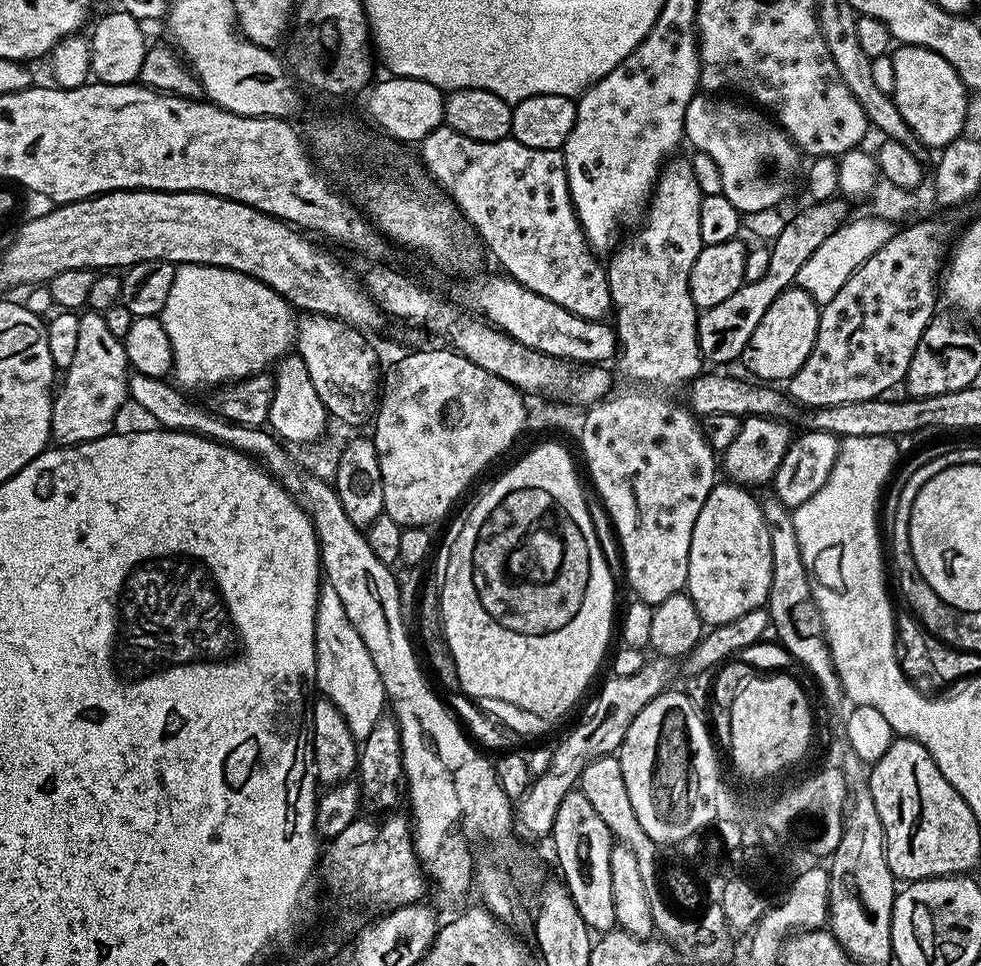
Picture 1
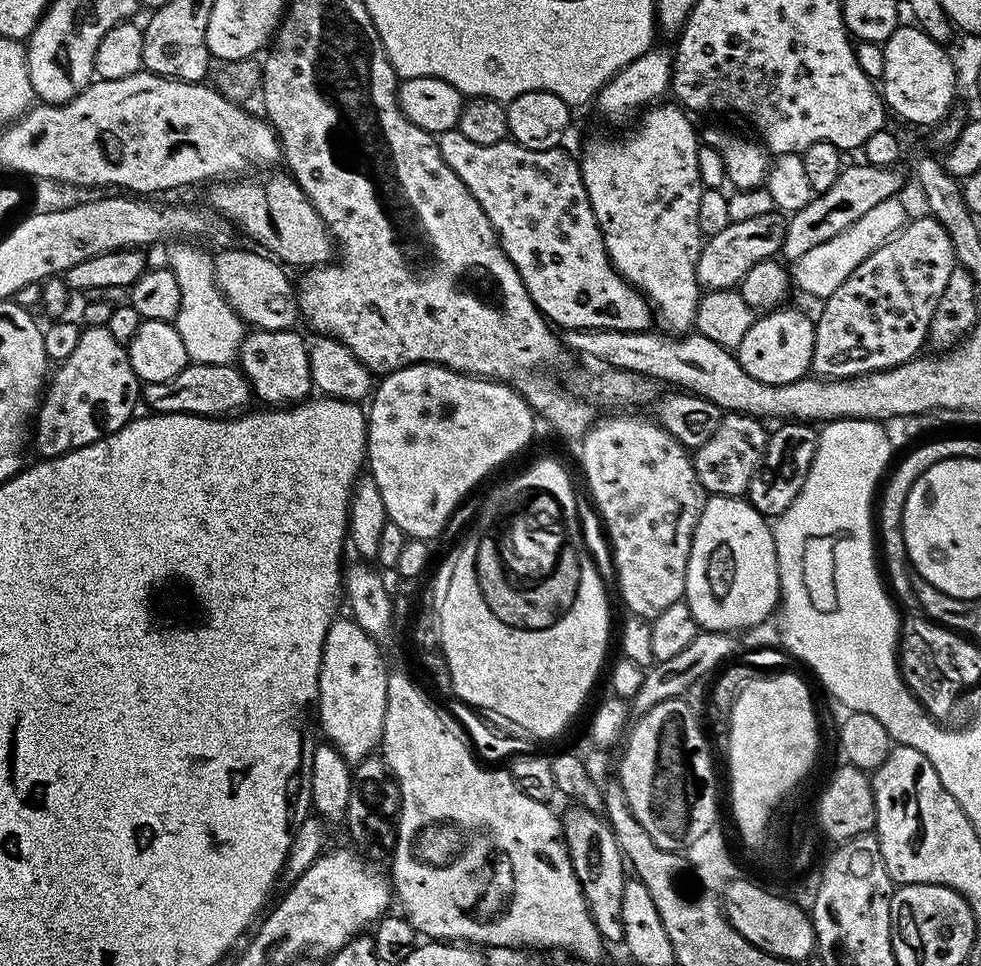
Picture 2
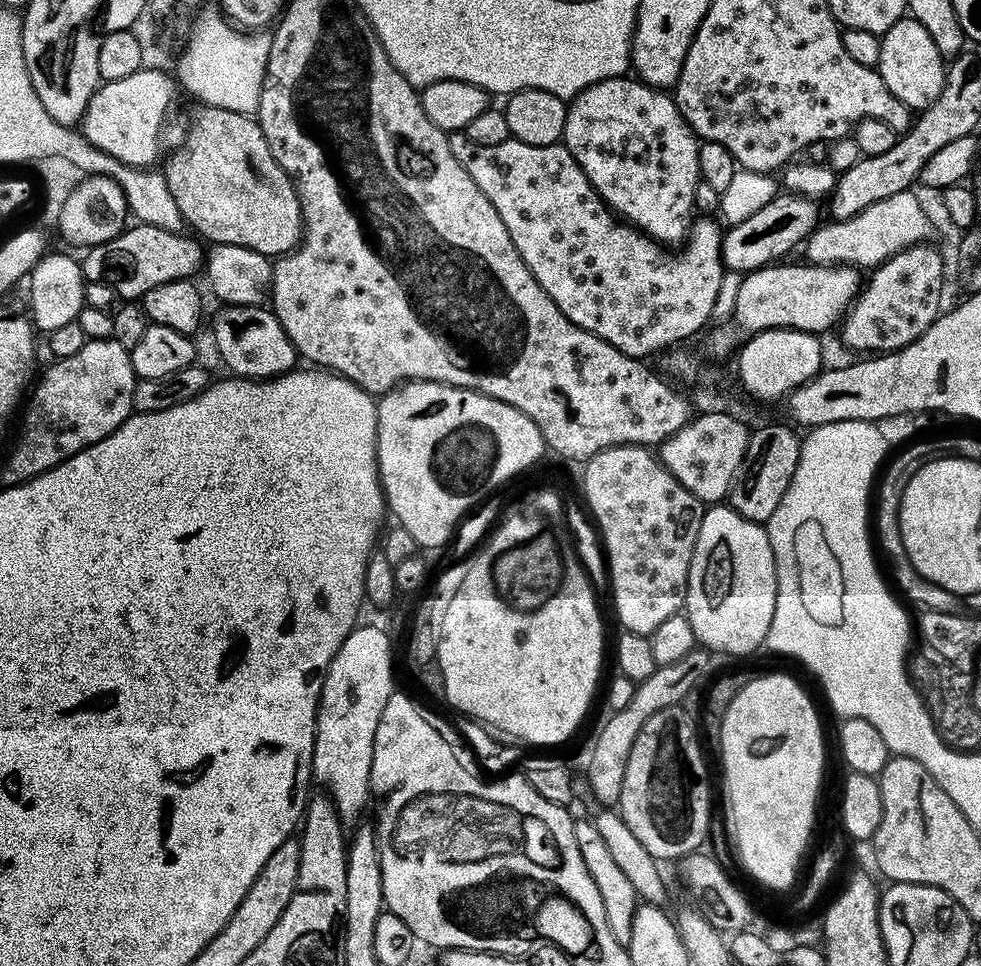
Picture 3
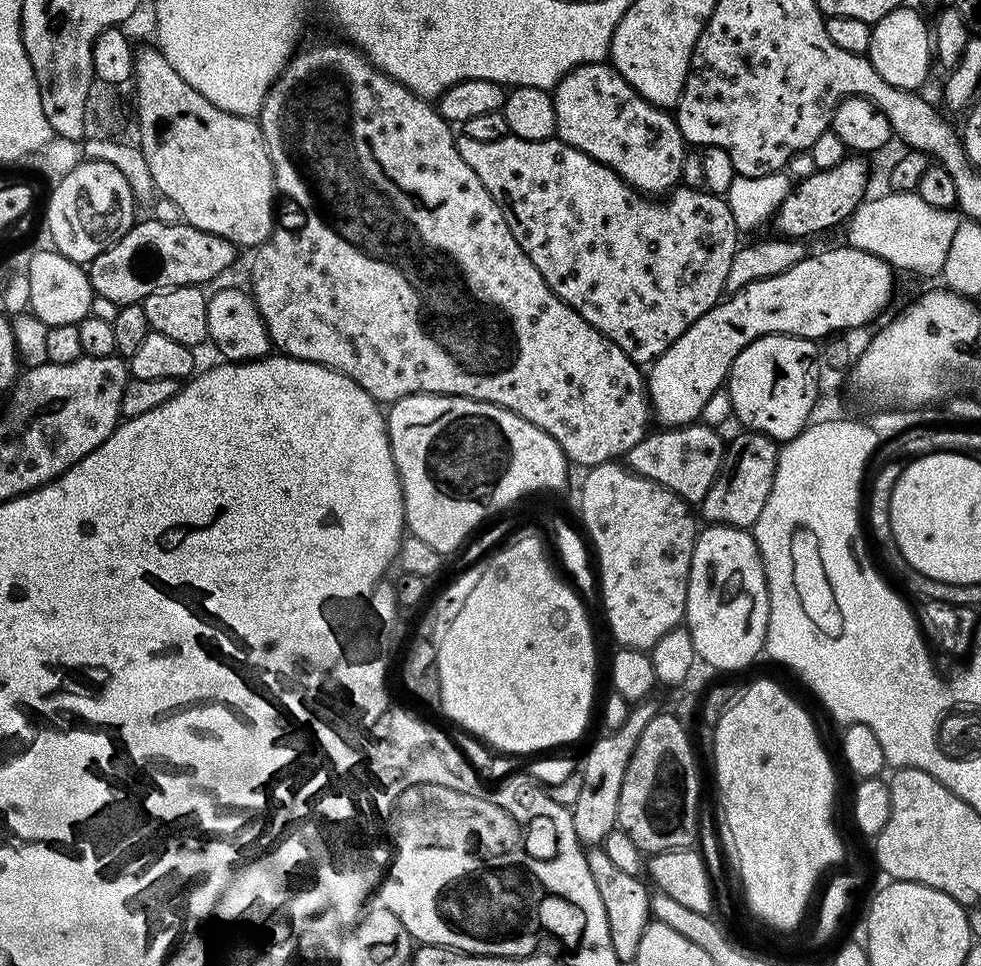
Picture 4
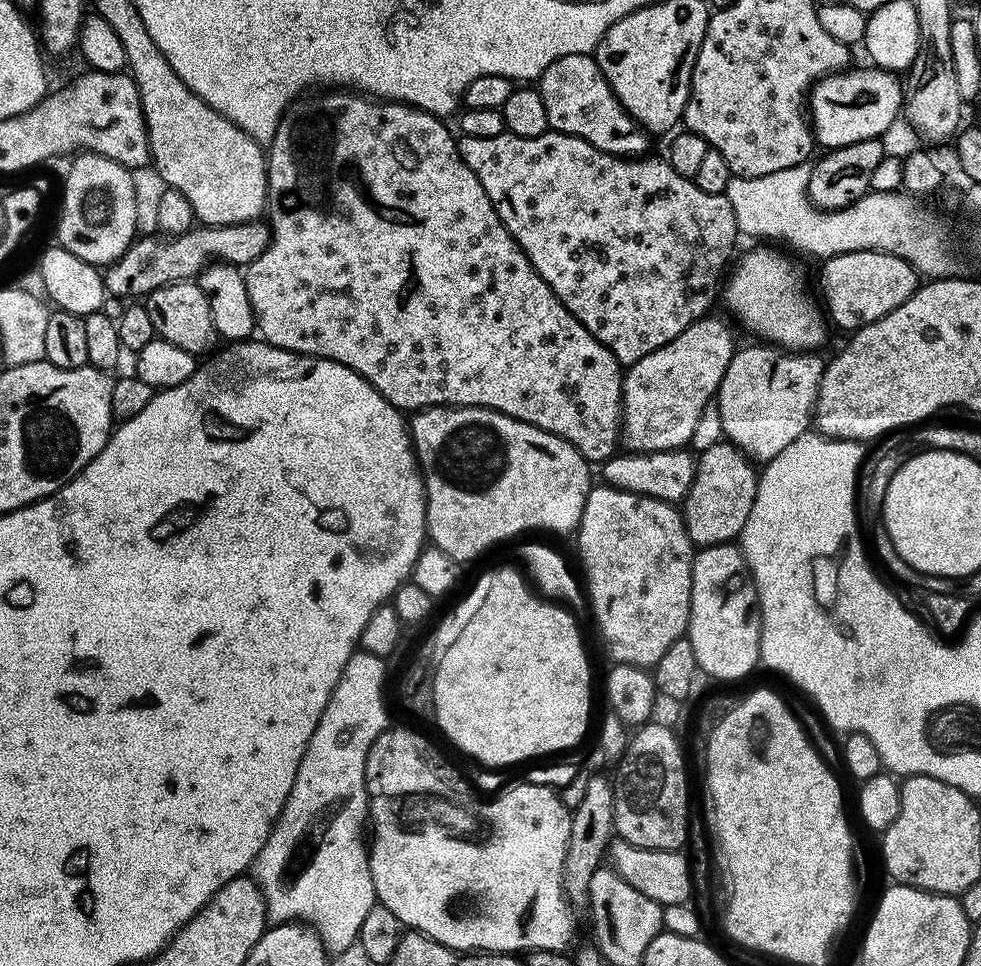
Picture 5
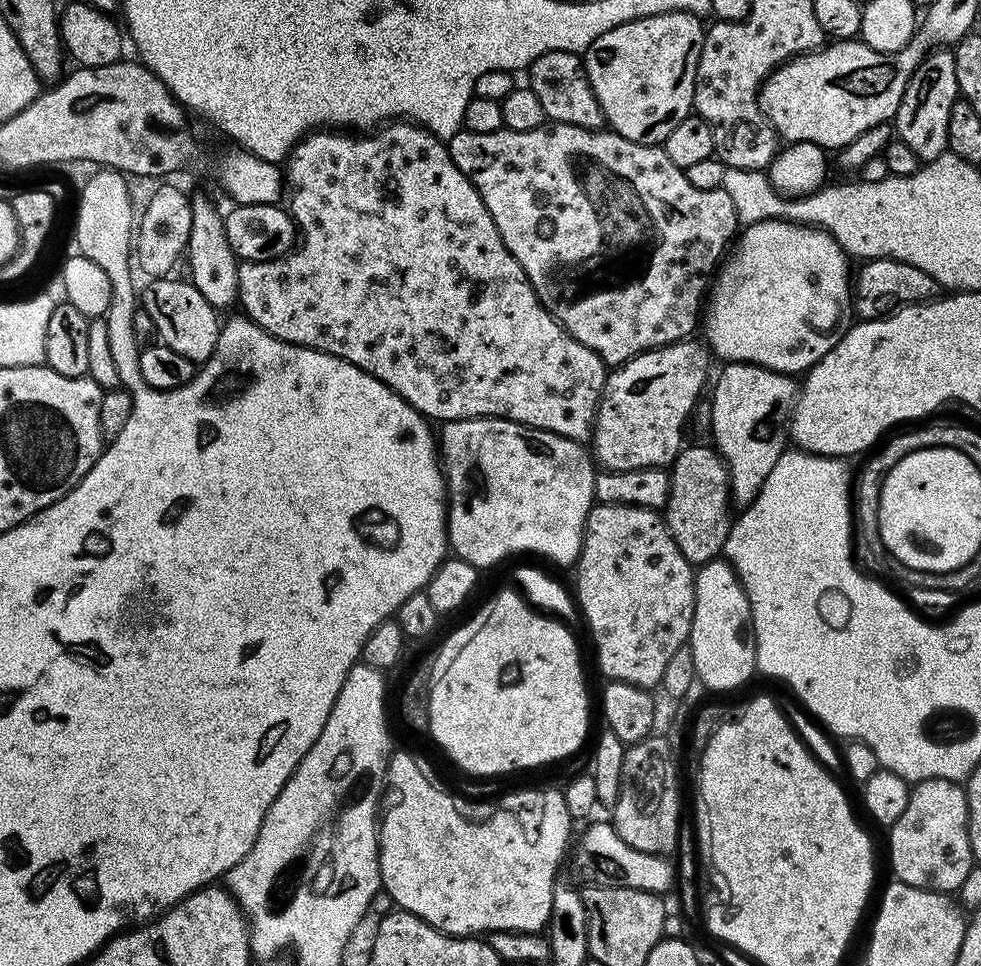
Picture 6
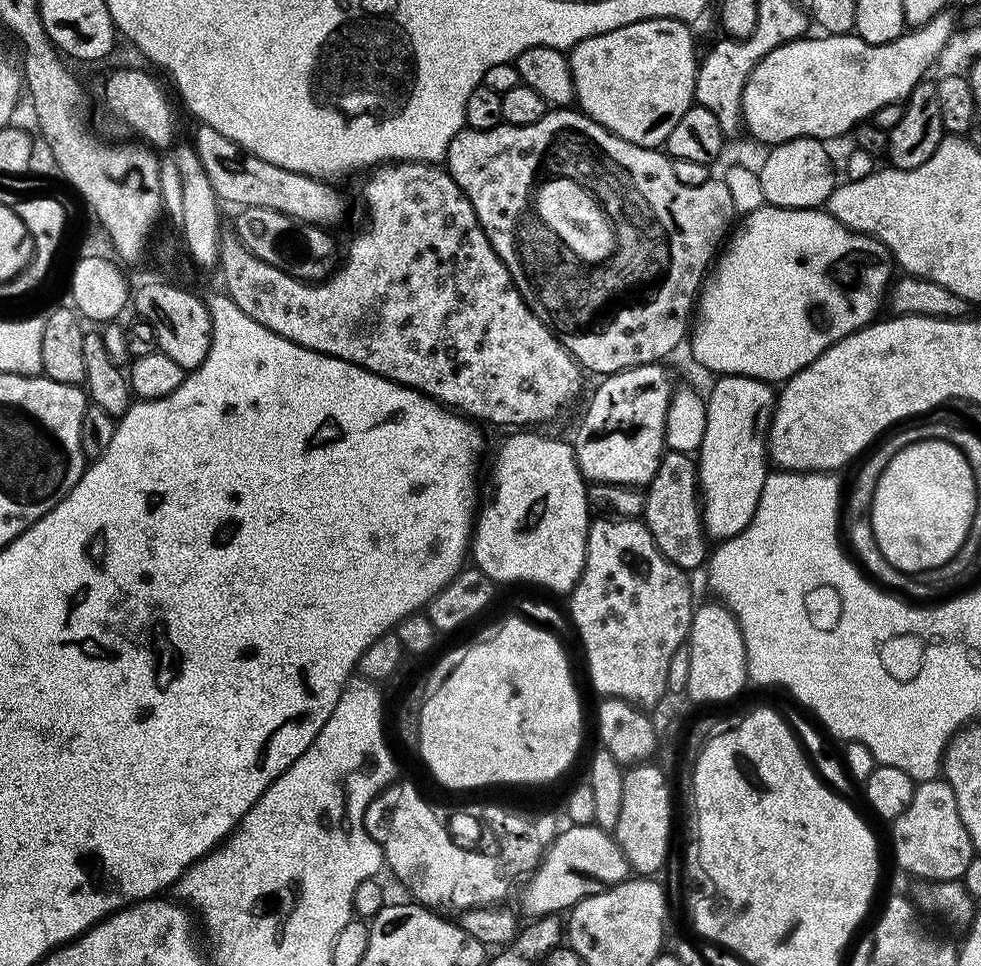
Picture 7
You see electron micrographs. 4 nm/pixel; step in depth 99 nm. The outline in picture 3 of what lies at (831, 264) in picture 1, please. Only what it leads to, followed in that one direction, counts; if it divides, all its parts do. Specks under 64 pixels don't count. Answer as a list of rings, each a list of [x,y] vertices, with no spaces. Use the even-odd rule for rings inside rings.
[[[915,191],[890,194],[890,198],[882,198],[882,202],[874,202],[874,206],[866,206],[858,214],[854,214],[845,220],[831,219],[828,224],[821,223],[808,235],[802,252],[805,252],[809,264],[847,264],[857,270],[871,270],[877,264],[886,262],[894,254],[906,250],[915,244],[923,244],[933,235],[932,224],[925,212],[925,205],[915,196]]]

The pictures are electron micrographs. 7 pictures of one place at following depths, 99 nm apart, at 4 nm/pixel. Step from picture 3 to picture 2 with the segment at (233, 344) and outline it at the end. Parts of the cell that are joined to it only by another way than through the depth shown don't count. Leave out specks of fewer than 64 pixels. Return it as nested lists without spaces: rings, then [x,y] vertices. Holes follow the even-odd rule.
[[[268,329],[252,330],[245,335],[238,353],[238,367],[249,380],[257,401],[265,400],[268,406],[288,406],[309,399],[313,391],[309,364],[309,341],[304,341],[296,330],[271,332]]]

